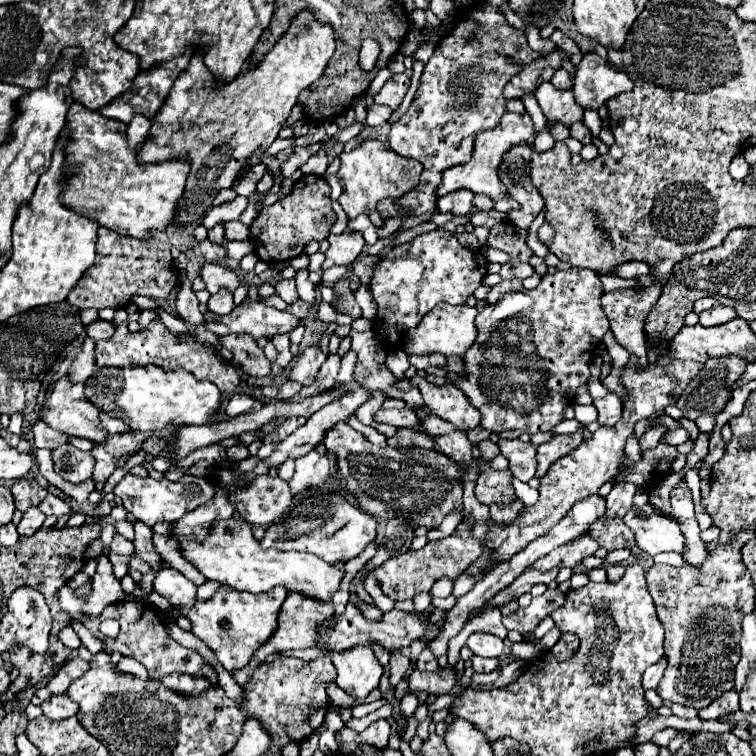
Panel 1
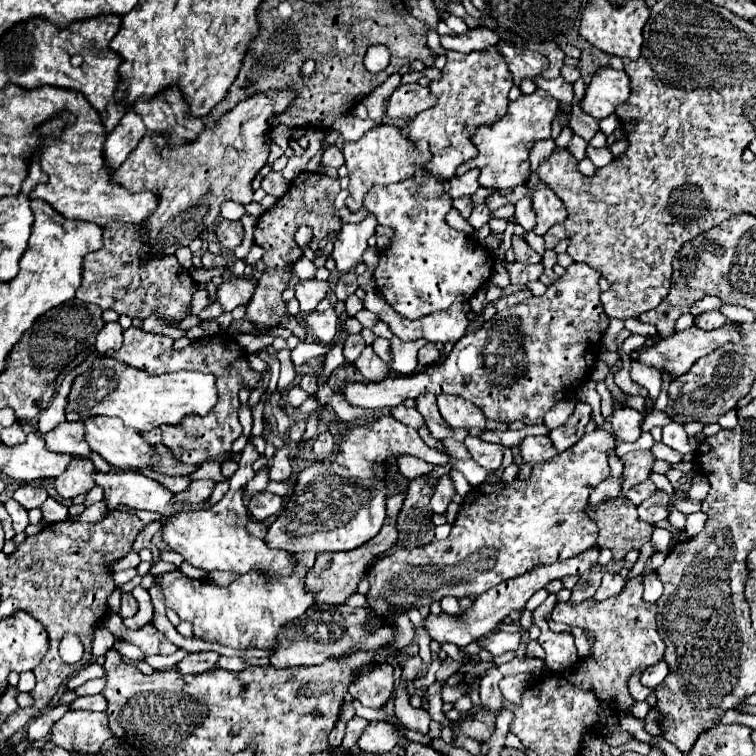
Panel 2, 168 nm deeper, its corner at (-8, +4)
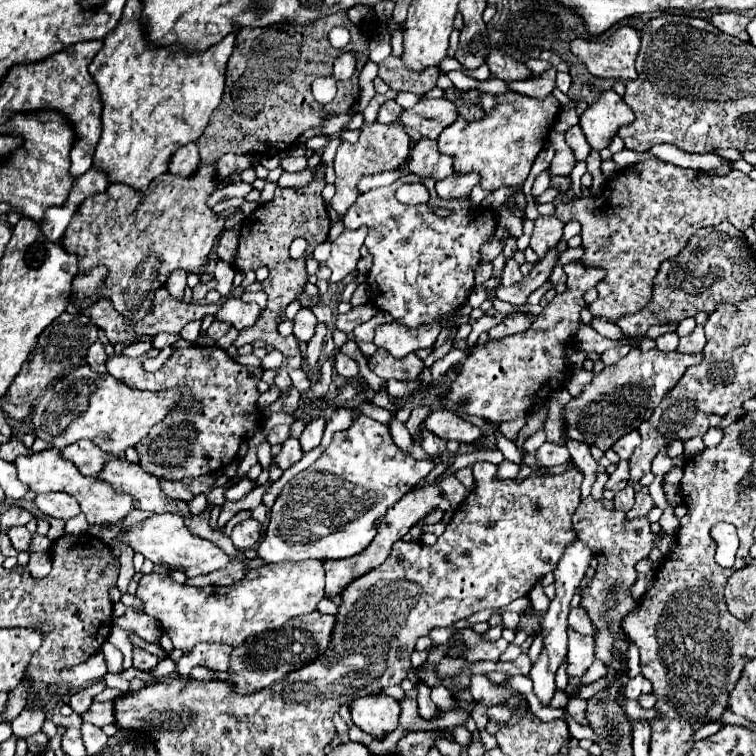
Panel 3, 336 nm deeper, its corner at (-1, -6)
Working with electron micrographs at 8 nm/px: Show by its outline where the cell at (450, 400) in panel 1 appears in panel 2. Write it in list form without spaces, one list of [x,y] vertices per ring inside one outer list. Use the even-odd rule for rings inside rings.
[[[438,396],[438,408],[450,428],[484,428],[486,418],[480,408],[460,396]]]

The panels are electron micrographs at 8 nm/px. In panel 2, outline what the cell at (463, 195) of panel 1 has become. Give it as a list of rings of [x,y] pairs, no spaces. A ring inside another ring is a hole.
[[[470,170],[470,172],[462,174],[462,176],[454,176],[452,180],[448,180],[448,182],[444,184],[444,188],[446,188],[446,192],[448,192],[452,198],[472,196],[472,194],[480,188],[480,184],[478,184],[478,174],[480,174],[480,172]]]

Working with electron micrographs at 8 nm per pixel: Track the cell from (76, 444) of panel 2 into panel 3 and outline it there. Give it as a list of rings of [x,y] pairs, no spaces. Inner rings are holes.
[[[75,442],[67,448],[61,450],[61,456],[71,460],[77,470],[85,476],[97,476],[103,468],[105,468],[105,462],[111,462],[111,460],[125,460],[125,452],[121,454],[107,454],[103,452],[101,448],[93,446],[93,442]]]

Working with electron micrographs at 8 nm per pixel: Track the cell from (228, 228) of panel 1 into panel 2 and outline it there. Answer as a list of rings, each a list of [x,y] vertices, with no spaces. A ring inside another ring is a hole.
[[[220,220],[216,226],[216,236],[224,248],[234,250],[242,244],[244,230],[242,230],[242,224],[238,220],[236,222],[234,220]]]

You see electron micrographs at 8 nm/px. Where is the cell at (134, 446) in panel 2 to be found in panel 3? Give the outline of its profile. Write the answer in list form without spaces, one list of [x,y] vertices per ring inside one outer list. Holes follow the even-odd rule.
[[[111,460],[105,470],[99,474],[103,482],[109,482],[117,492],[127,492],[135,500],[139,500],[139,510],[147,512],[171,512],[179,514],[183,518],[191,516],[189,508],[181,500],[169,498],[161,486],[159,480],[151,474],[147,474],[139,464],[119,462]]]

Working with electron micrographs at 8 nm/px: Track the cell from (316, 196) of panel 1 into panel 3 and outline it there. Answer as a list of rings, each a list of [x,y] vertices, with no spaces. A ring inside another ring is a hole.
[[[317,166],[317,168],[321,168],[321,172],[317,170],[315,178],[307,186],[303,186],[303,188],[277,188],[275,198],[271,202],[259,206],[251,216],[247,216],[243,220],[243,226],[241,226],[241,232],[239,232],[239,250],[237,250],[237,256],[233,260],[233,268],[241,270],[241,272],[249,272],[249,268],[253,270],[253,268],[259,268],[259,266],[267,266],[269,272],[271,272],[269,278],[263,280],[263,290],[269,296],[265,312],[261,312],[261,316],[259,316],[259,320],[253,328],[247,328],[247,330],[239,332],[239,338],[235,340],[233,346],[239,348],[243,344],[263,340],[269,346],[273,346],[275,350],[283,352],[285,360],[279,366],[277,376],[275,376],[275,386],[281,388],[283,392],[287,392],[287,398],[285,398],[283,410],[281,410],[283,414],[295,414],[299,410],[299,392],[293,388],[293,382],[289,378],[289,370],[301,368],[303,366],[303,356],[301,356],[301,350],[297,346],[295,336],[285,338],[277,332],[279,312],[285,310],[289,302],[297,300],[297,296],[303,292],[303,288],[307,284],[305,260],[303,258],[293,260],[289,256],[289,246],[295,238],[305,238],[307,244],[309,244],[305,254],[311,254],[317,244],[327,240],[327,234],[329,234],[329,228],[331,228],[331,220],[327,216],[327,208],[325,208],[325,202],[321,198],[321,190],[325,186],[323,166]]]

